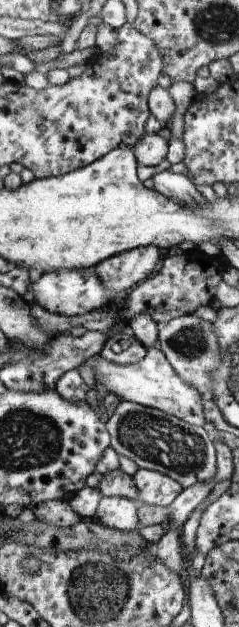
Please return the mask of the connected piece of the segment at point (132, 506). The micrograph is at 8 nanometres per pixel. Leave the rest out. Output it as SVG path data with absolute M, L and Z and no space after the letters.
M103 497L101 499L97 519L107 526L132 531L139 526L140 503L127 497Z

